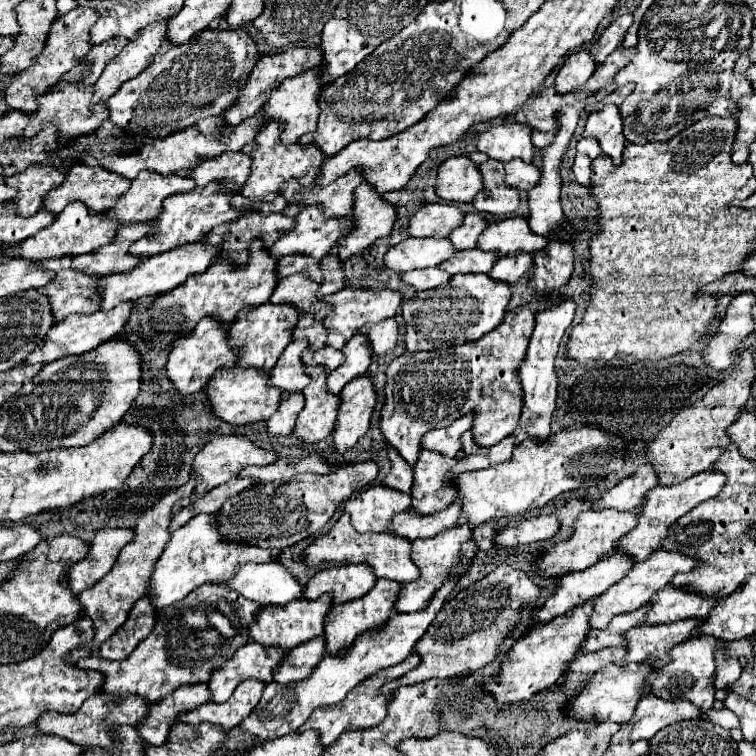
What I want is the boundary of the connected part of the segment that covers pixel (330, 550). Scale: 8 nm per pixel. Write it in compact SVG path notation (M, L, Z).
M343 513L331 531L321 535L317 541L313 541L303 551L303 563L309 567L317 567L319 571L329 569L331 563L333 565L367 563L369 567L373 567L375 577L391 579L397 583L409 583L409 581L417 581L417 575L419 575L417 567L413 567L413 563L409 559L409 547L411 547L409 539L397 539L395 535L389 535L389 533L361 535L361 533L353 531L353 525L349 523L349 515Z

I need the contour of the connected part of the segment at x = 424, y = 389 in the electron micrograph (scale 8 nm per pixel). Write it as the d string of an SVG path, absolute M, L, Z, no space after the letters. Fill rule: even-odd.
M535 301L523 307L517 307L515 311L509 311L503 319L503 323L493 329L491 333L483 335L479 341L463 343L455 347L441 347L425 353L409 353L405 351L401 357L393 359L387 367L387 383L385 383L385 403L381 409L381 431L383 437L401 453L401 457L413 465L421 451L421 437L435 429L445 427L451 421L459 419L461 415L473 415L473 437L479 447L491 447L499 443L501 439L509 437L513 433L513 427L517 427L517 415L521 413L521 387L517 383L517 367L521 365L521 359L525 357L529 337L535 327L535 313L541 311L541 307L549 307L551 301Z

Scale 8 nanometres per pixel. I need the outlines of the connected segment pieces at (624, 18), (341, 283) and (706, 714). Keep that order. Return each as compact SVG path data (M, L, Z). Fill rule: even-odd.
M627 13L627 15L621 15L617 17L603 33L601 37L595 41L595 47L593 47L593 59L595 63L603 63L607 55L611 55L623 41L627 29L631 27L633 23L633 17Z
M333 247L321 259L319 265L321 265L321 271L323 271L323 281L319 285L317 297L325 297L325 295L341 291L345 287L345 273L343 273L343 267L339 265L339 259L337 259L337 247Z
M712 708L708 709L703 711L699 718L702 720L711 721L716 725L720 725L728 729L740 728L739 719L737 716L725 708L718 711Z

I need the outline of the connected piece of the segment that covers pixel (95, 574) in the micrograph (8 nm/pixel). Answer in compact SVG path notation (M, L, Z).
M101 529L95 533L95 539L91 541L89 553L85 559L75 563L67 573L67 583L73 593L81 593L89 587L93 587L97 581L101 581L111 567L115 565L115 559L125 543L133 539L131 529Z

